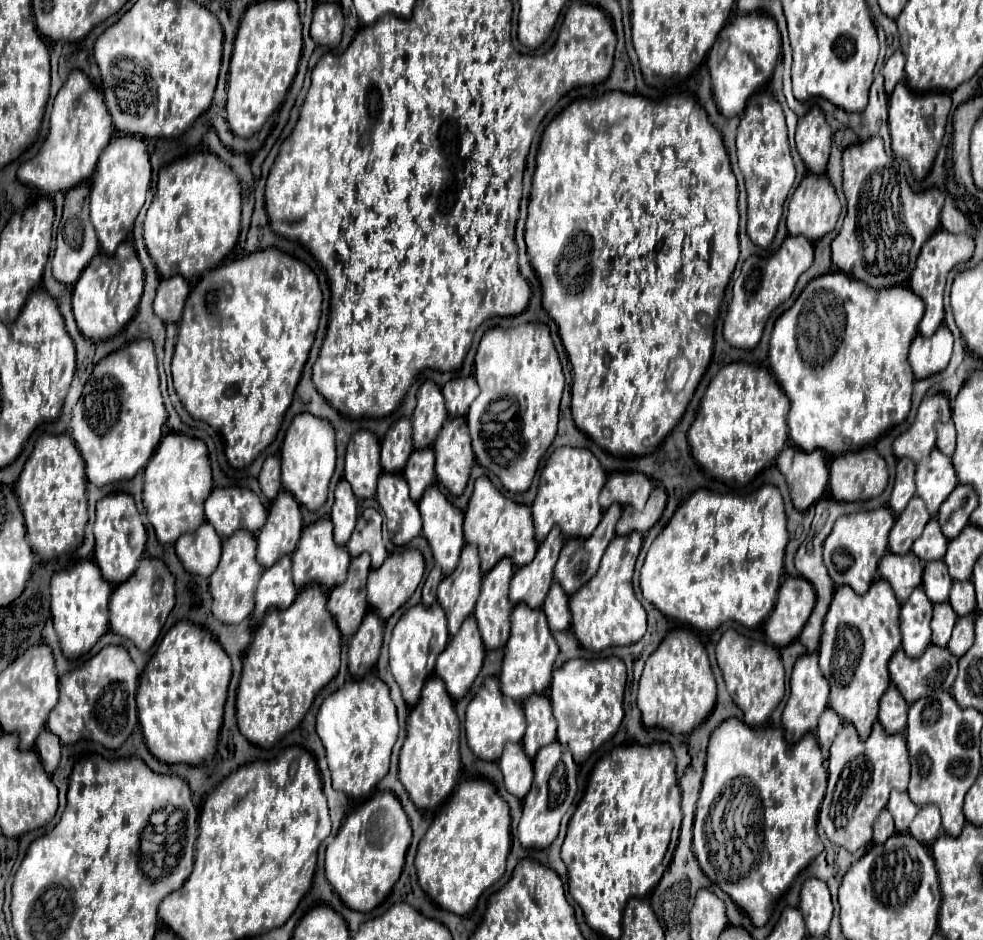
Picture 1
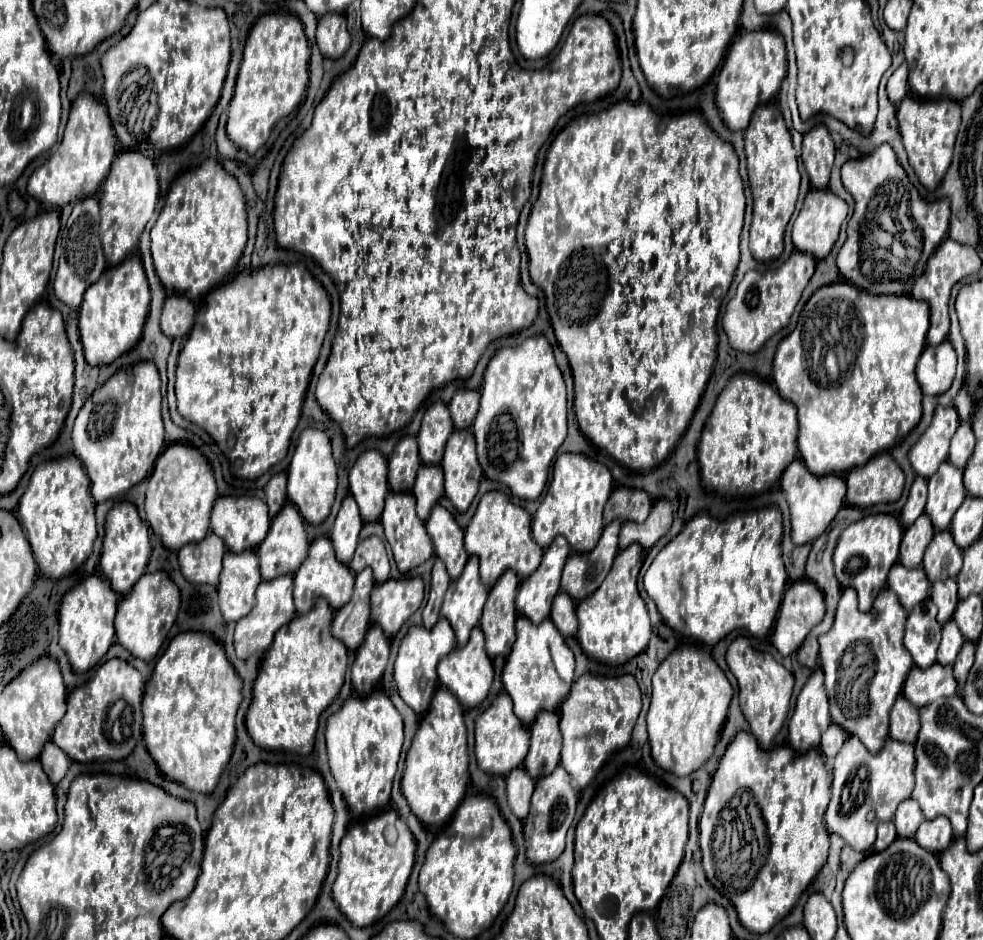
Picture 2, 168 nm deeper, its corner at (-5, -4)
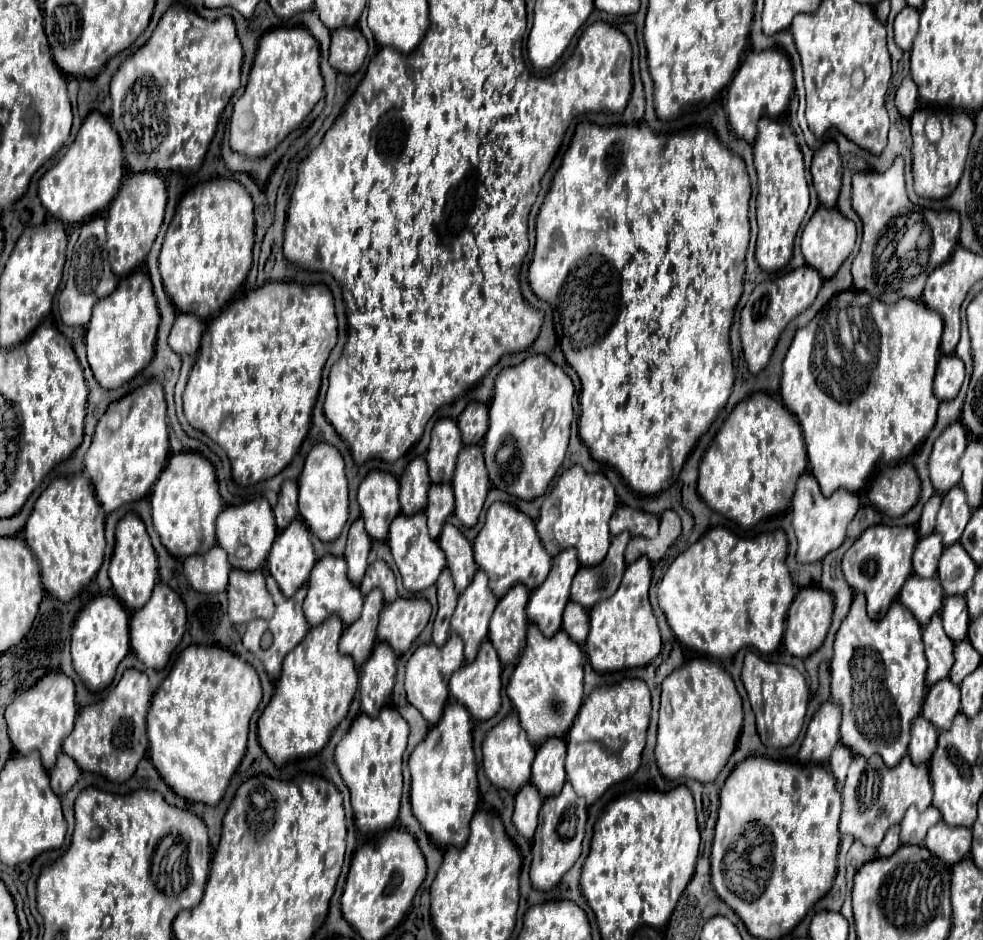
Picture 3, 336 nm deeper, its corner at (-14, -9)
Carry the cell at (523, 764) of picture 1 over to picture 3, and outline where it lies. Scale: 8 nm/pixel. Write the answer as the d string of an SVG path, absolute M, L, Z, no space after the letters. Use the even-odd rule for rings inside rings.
M526 783L518 793L516 793L516 807L514 807L514 825L520 835L526 839L532 839L536 827L538 827L538 813L542 807L542 797L536 791L532 783Z

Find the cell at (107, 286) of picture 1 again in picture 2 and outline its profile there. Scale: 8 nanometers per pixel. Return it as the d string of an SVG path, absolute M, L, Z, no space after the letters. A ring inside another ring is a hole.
M129 256L119 266L107 268L107 274L87 290L79 310L79 334L83 356L91 366L113 364L121 354L129 352L141 338L147 318L151 292L139 256Z

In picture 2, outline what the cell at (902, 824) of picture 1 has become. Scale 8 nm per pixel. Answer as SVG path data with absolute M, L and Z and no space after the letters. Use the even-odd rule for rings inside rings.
M909 798L909 800L905 800L905 802L899 804L893 822L895 822L897 834L899 834L901 838L913 838L917 826L919 826L923 820L925 820L925 818L923 818L923 812L921 812L919 804L917 804L913 798Z

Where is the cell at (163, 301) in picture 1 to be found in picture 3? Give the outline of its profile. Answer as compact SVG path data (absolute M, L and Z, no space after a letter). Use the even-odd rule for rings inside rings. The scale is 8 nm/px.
M178 313L168 343L180 355L184 355L184 353L194 355L194 353L198 353L202 333L204 333L204 323L200 319L196 319L196 315Z

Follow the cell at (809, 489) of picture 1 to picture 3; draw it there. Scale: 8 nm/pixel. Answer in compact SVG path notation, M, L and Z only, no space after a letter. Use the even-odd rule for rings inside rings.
M806 471L800 475L796 493L792 497L792 525L798 539L798 551L796 561L798 563L814 563L820 561L826 553L838 549L844 541L846 527L852 521L860 507L860 497L850 491L836 491L830 497L824 497L816 479Z

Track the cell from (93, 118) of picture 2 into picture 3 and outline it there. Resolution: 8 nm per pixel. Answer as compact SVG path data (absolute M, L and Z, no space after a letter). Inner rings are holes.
M92 111L84 119L66 155L42 175L38 183L38 197L52 217L64 223L84 223L98 211L104 211L108 203L116 197L122 175L124 151L120 147L120 137L112 129L112 123L100 111Z

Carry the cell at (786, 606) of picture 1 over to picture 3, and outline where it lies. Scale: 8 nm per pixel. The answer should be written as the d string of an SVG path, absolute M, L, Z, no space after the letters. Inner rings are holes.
M816 587L800 589L788 609L786 619L784 645L788 653L802 659L812 655L824 641L830 623L832 595Z

